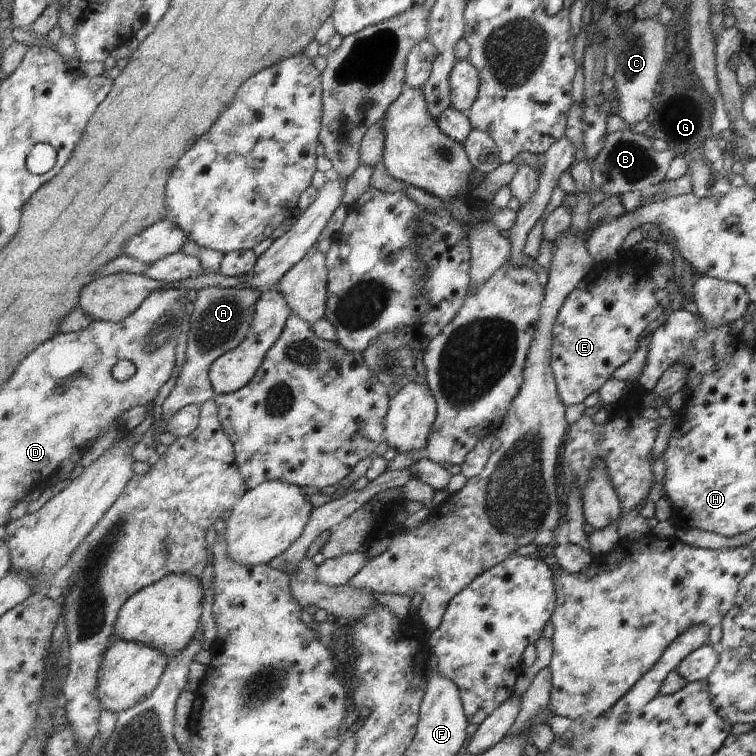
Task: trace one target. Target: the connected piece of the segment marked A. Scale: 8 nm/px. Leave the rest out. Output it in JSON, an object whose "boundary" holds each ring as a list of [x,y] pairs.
{"boundary":[[[243,285],[236,287],[219,288],[217,286],[204,287],[197,290],[194,309],[188,318],[189,329],[187,331],[186,361],[176,381],[172,392],[163,403],[161,418],[154,420],[153,433],[149,446],[157,446],[157,430],[168,431],[169,420],[185,406],[191,404],[202,405],[216,398],[217,394],[211,384],[208,373],[212,364],[227,352],[235,350],[243,344],[253,318],[255,318],[255,306],[262,292]]]}

